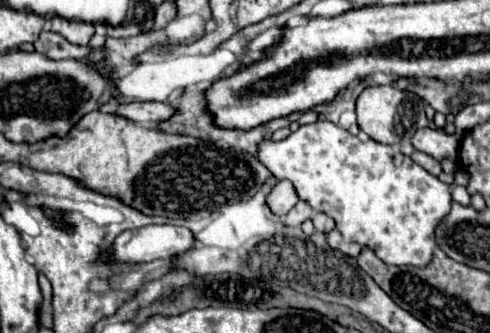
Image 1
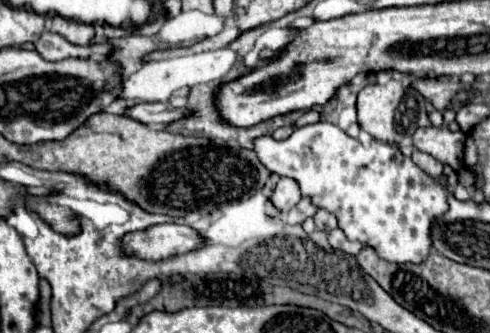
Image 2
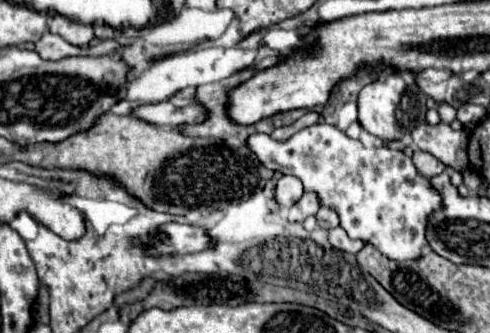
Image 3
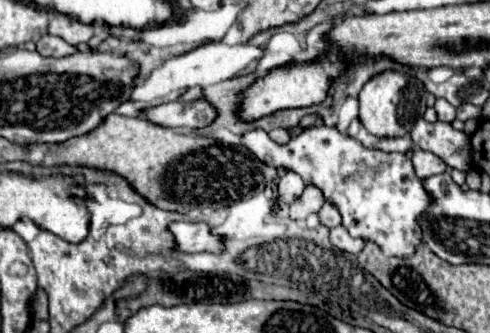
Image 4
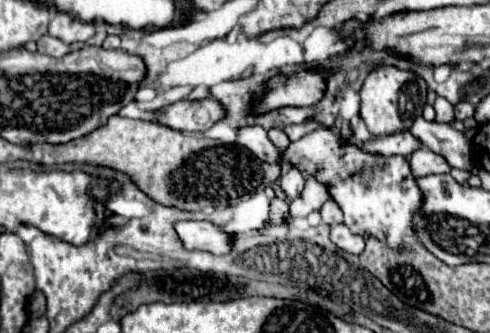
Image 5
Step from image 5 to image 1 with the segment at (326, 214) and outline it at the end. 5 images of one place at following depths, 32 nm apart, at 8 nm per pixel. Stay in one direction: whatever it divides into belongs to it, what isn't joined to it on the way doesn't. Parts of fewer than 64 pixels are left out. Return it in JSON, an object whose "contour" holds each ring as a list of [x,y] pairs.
{"contour":[[[314,214],[312,216],[312,222],[314,222],[314,228],[316,228],[316,232],[320,232],[320,234],[328,234],[330,230],[334,230],[334,224],[332,224],[332,218],[328,218],[328,216],[324,216],[324,214]]]}

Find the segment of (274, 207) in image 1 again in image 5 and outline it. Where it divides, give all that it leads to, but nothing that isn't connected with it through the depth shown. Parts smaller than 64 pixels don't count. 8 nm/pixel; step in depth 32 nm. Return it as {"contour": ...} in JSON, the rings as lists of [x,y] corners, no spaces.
{"contour":[[[290,168],[288,174],[284,174],[280,178],[280,188],[286,194],[286,200],[292,202],[304,190],[304,176],[300,172],[296,172],[296,168]]]}

